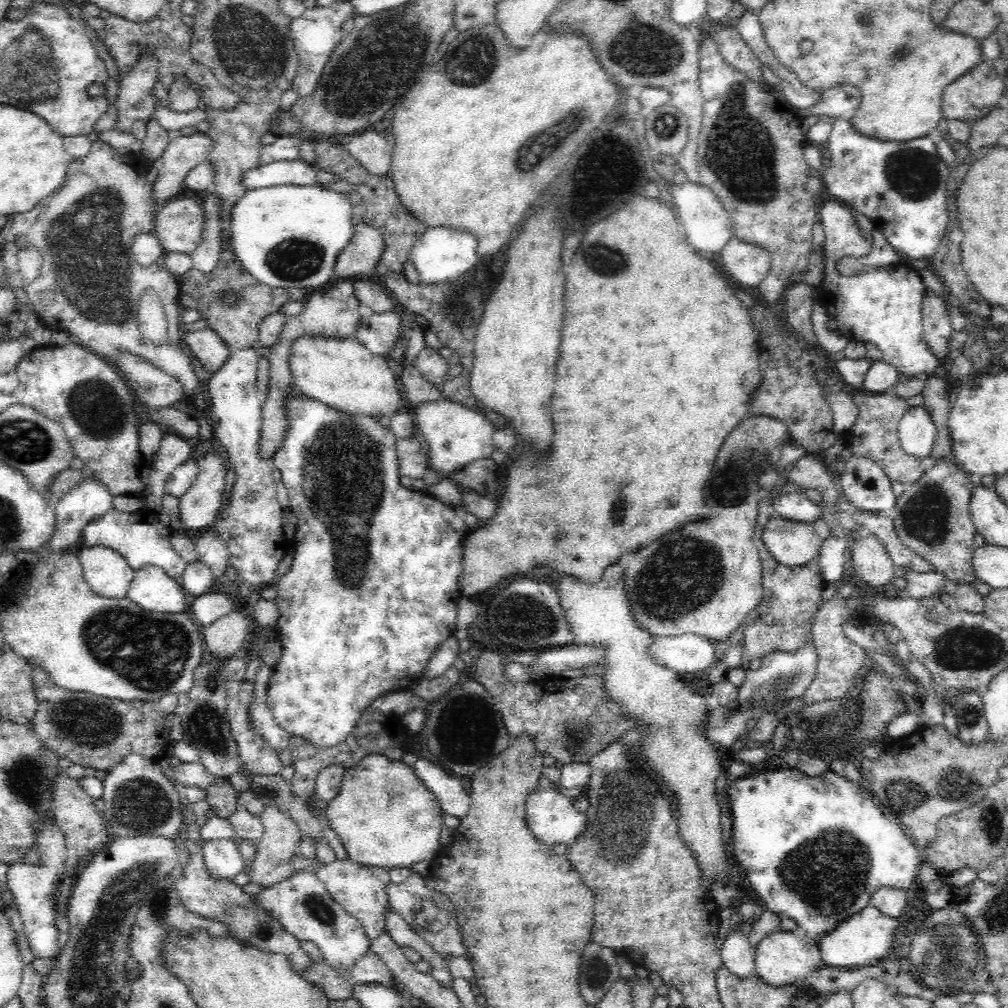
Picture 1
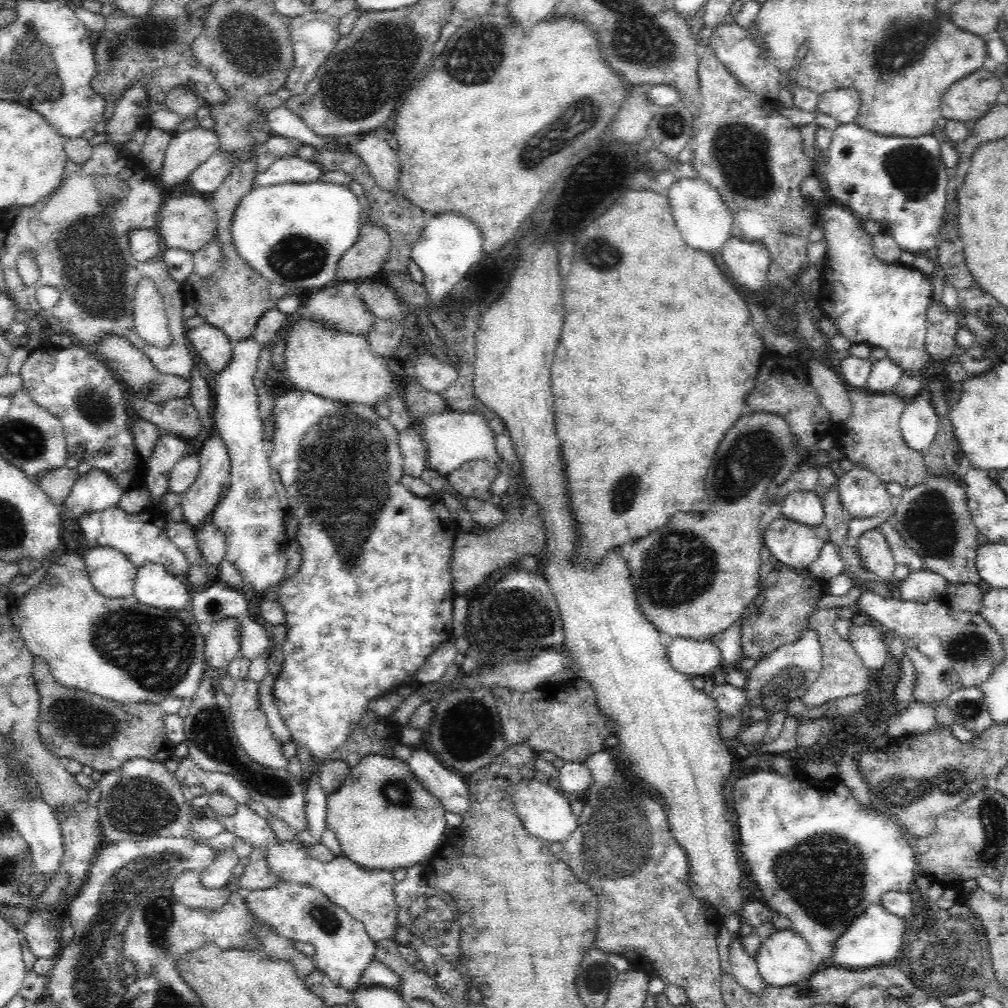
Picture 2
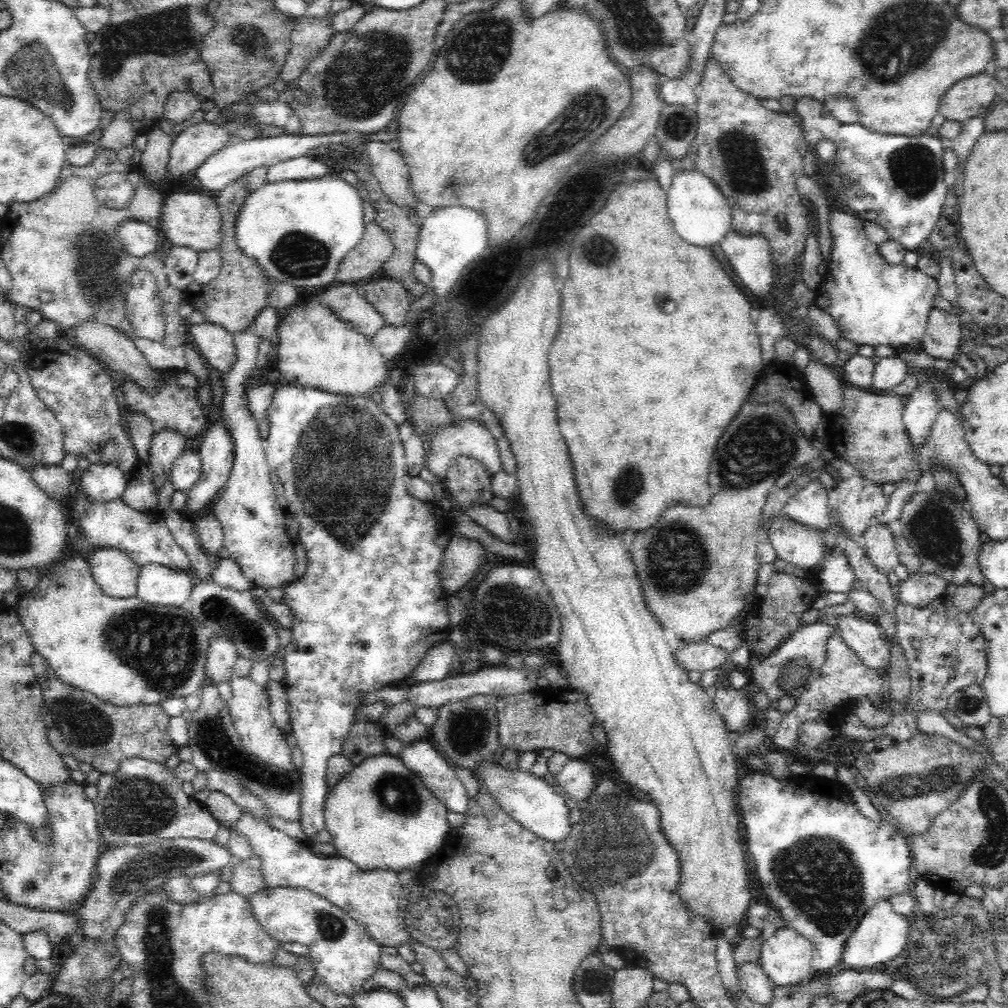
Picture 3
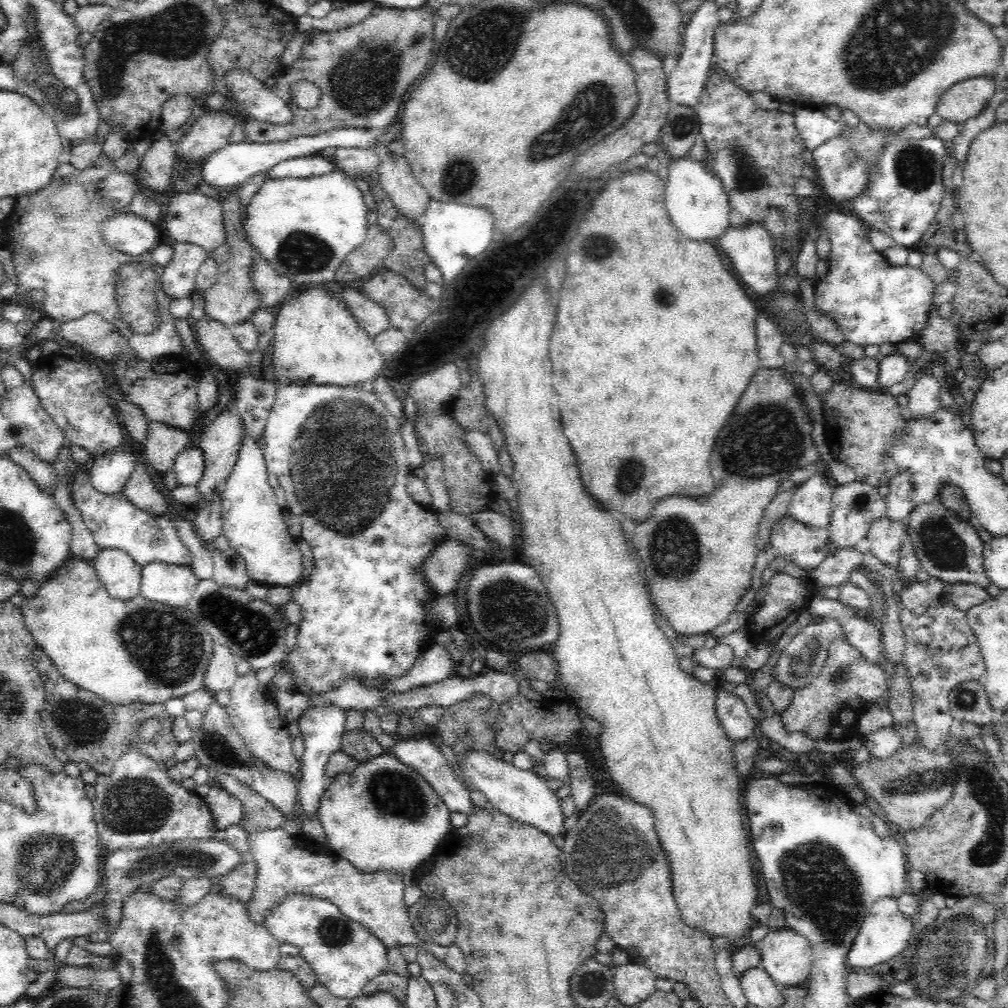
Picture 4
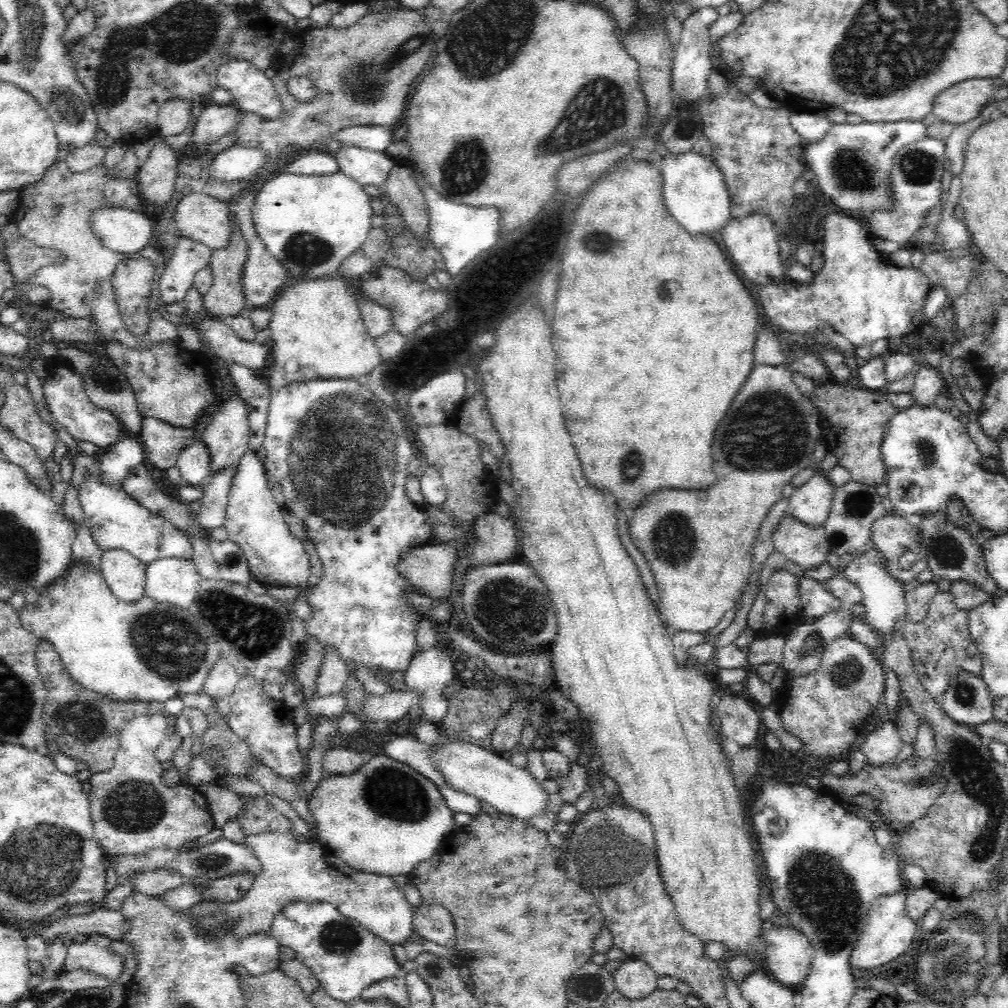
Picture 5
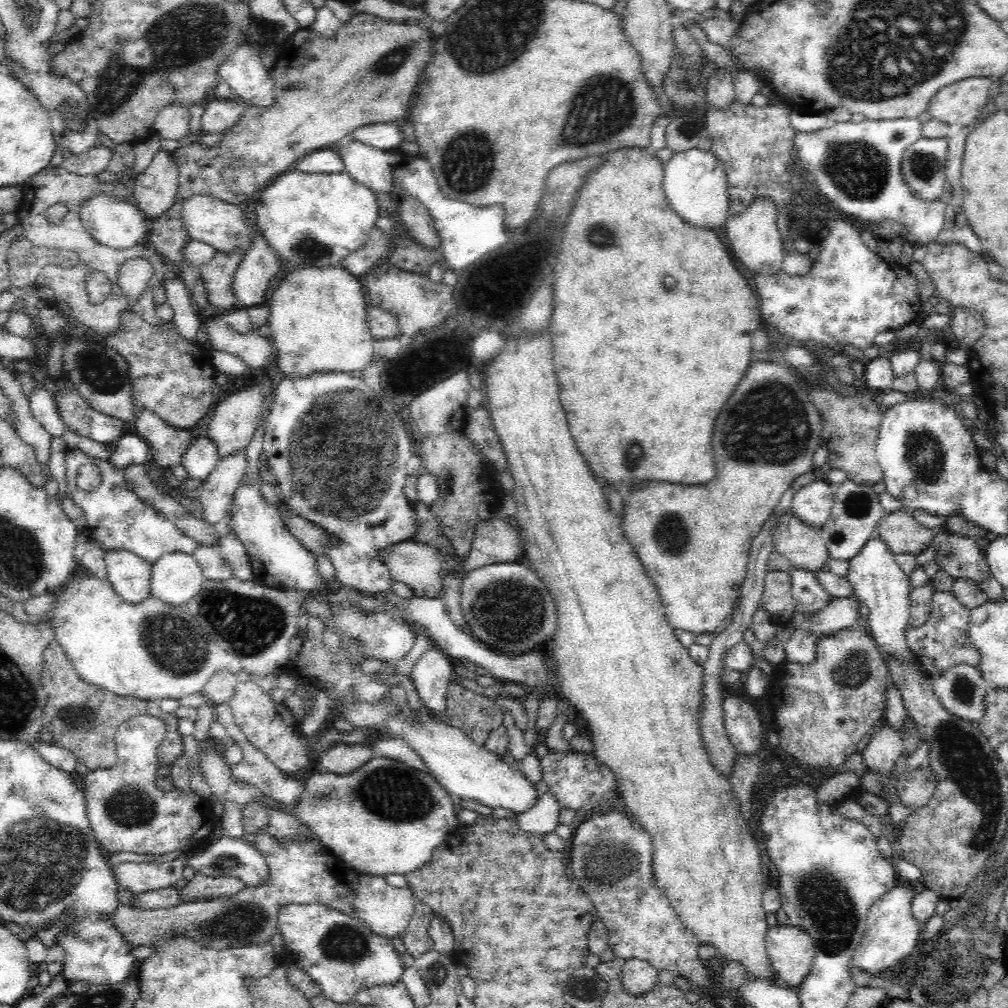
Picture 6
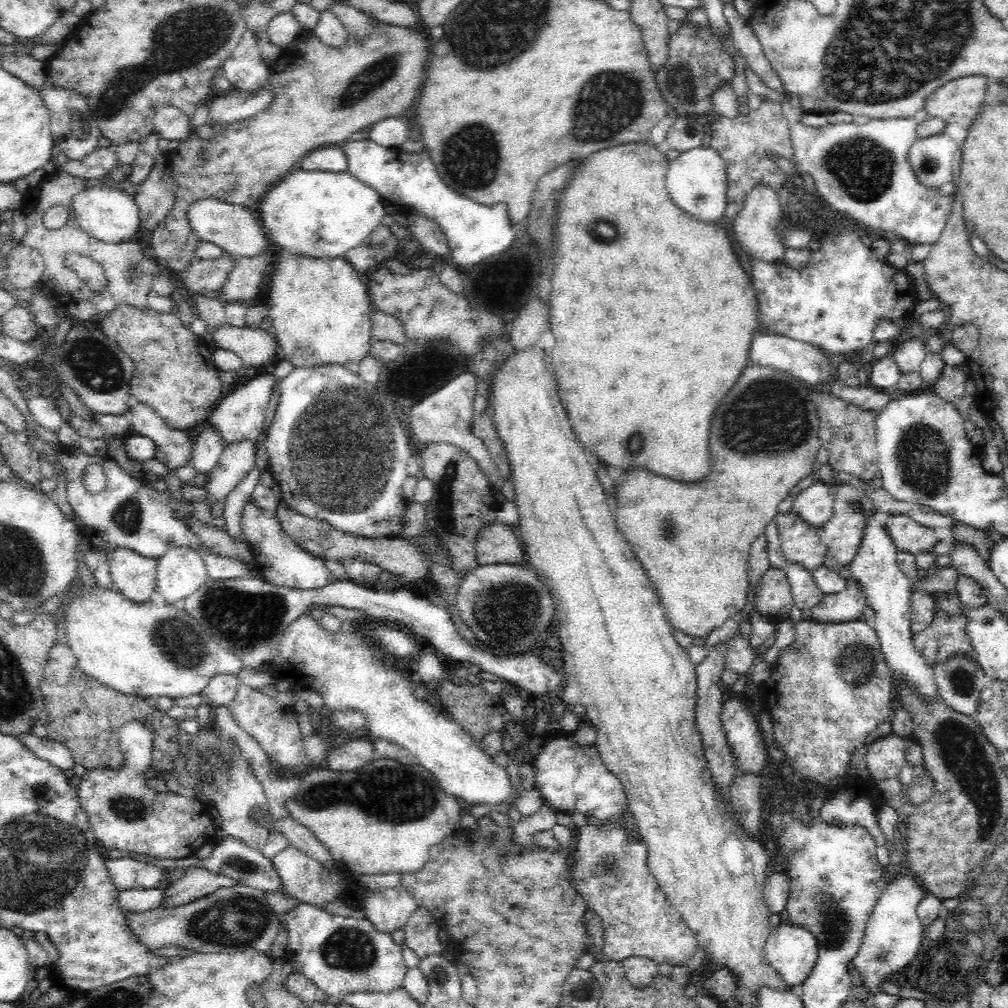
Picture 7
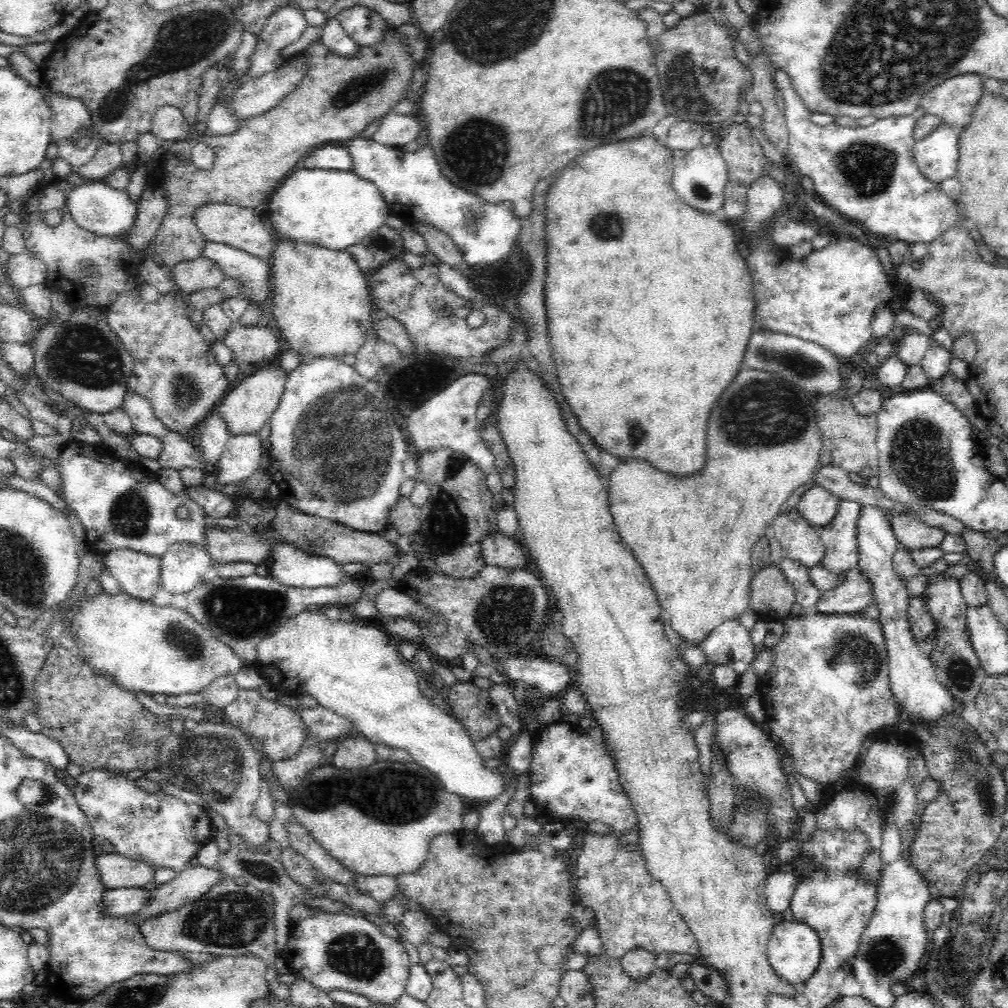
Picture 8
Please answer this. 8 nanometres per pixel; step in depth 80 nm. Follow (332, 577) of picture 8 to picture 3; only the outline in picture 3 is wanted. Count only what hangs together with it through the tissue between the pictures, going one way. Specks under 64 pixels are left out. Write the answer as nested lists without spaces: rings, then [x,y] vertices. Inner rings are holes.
[[[250,325],[234,332],[233,341],[238,358],[223,380],[224,401],[220,419],[233,436],[235,458],[228,480],[211,508],[223,526],[223,546],[240,565],[250,586],[266,590],[284,589],[299,579],[294,573],[296,541],[287,533],[286,508],[278,504],[274,487],[270,483],[271,472],[265,460],[266,441],[260,438],[256,421],[246,407],[248,374],[257,368],[256,355],[261,338]]]

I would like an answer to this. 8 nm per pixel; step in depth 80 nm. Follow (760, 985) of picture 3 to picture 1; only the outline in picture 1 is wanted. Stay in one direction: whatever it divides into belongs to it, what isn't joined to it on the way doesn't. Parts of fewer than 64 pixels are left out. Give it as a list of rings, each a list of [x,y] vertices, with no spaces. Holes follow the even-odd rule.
[[[732,932],[720,948],[723,966],[738,979],[756,977],[755,950],[742,932]]]

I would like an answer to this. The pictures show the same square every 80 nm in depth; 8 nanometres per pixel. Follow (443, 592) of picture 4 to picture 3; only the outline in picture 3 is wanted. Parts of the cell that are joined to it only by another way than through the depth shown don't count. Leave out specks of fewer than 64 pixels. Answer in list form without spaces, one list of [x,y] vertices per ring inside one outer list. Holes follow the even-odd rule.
[[[452,535],[436,570],[444,593],[456,595],[466,582],[480,574],[486,556],[489,556],[489,564],[495,563],[494,555],[486,553],[478,541]]]

